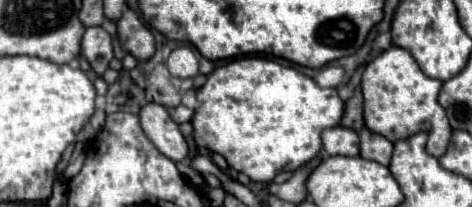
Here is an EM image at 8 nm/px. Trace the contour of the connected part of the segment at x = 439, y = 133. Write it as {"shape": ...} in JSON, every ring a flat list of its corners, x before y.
{"shape":[[395,45,389,47,387,51,371,59,363,71,361,89,365,99,365,127,387,137,391,143,431,129,431,135,427,139,427,153,431,153,433,157,441,157,451,141,451,125,437,101,441,87,443,81,427,77,407,49]]}

